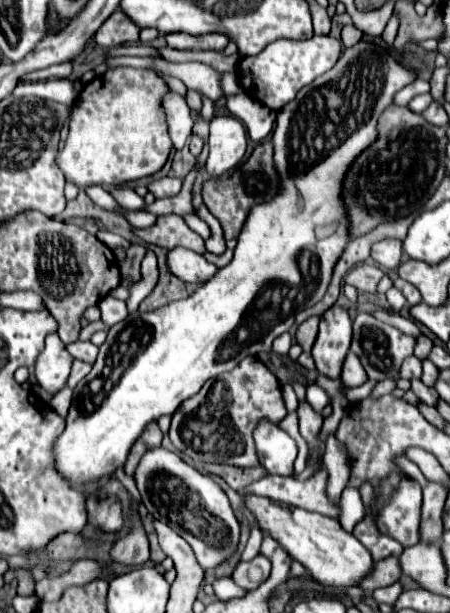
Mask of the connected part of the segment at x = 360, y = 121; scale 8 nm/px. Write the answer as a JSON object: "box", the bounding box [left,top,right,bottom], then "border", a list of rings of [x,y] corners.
{"box":[55,39,417,487],"border":[[[361,39],[353,47],[343,49],[339,61],[327,73],[305,85],[301,93],[277,113],[273,129],[273,163],[281,185],[269,203],[251,209],[237,237],[233,261],[221,267],[187,299],[173,301],[147,313],[133,311],[127,319],[115,323],[107,331],[107,341],[99,347],[93,371],[77,383],[67,427],[55,443],[57,471],[63,477],[69,477],[73,487],[85,487],[89,481],[113,473],[117,465],[127,461],[131,445],[149,421],[159,419],[161,415],[173,415],[207,379],[227,373],[241,359],[271,351],[273,339],[289,331],[299,309],[313,307],[323,299],[333,269],[349,241],[349,217],[341,197],[345,173],[361,151],[377,141],[379,115],[393,105],[395,93],[413,83],[413,79],[417,79],[417,73],[399,63],[387,47]]]}

